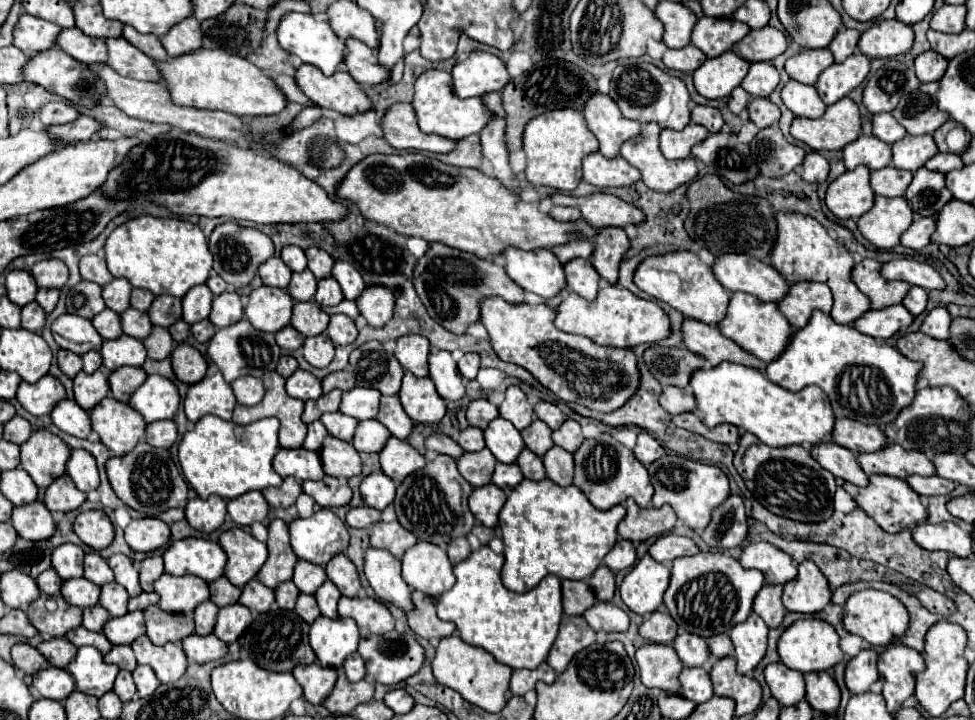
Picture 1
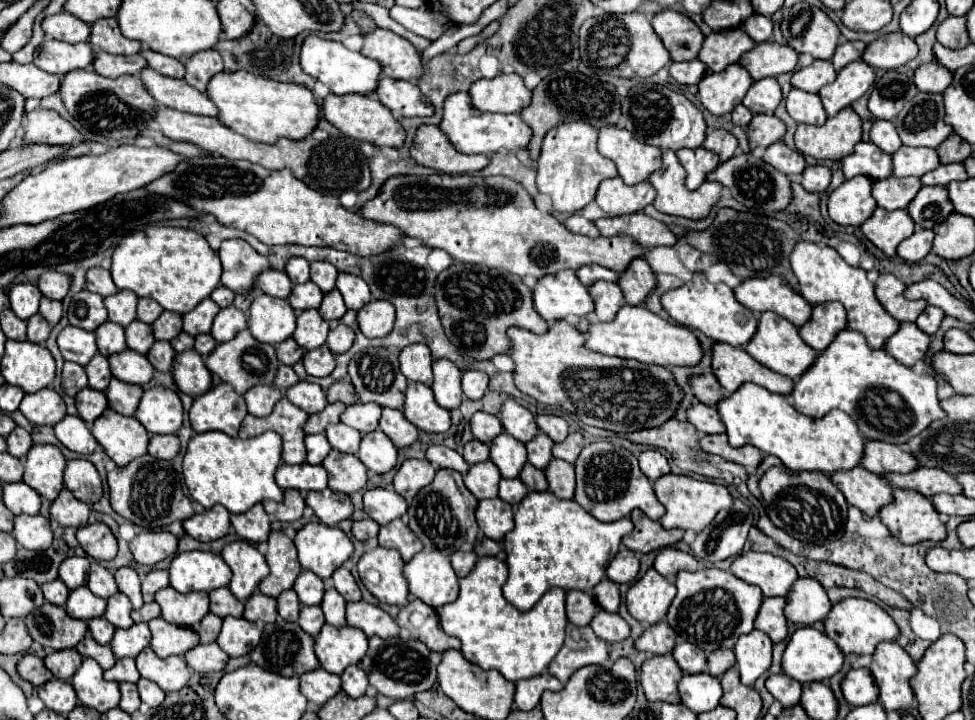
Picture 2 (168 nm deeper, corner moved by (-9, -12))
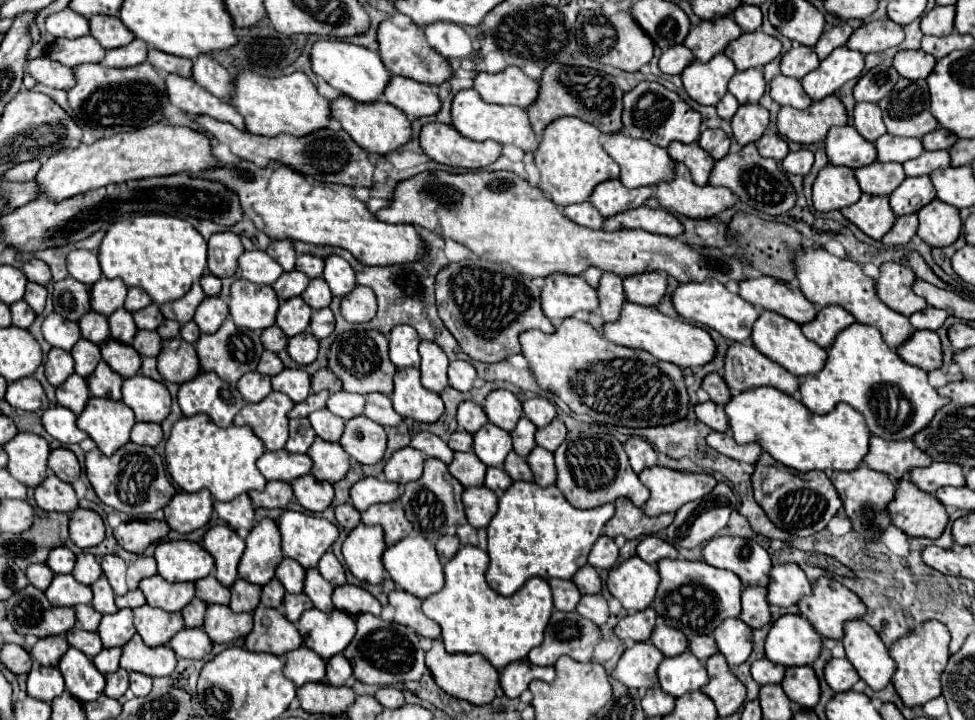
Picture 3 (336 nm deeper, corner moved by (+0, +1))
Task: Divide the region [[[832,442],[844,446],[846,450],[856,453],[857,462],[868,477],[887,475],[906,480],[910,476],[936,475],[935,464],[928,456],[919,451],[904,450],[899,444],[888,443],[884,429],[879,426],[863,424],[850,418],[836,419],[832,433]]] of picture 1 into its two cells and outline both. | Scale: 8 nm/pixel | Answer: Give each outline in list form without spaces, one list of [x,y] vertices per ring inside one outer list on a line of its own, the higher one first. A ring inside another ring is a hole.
[[[850,418],[836,419],[832,442],[844,446],[846,450],[851,450],[857,456],[863,453],[879,452],[888,445],[884,429]]]
[[[888,443],[885,449],[859,454],[856,459],[868,477],[887,475],[906,480],[914,475],[936,475],[932,459],[923,452],[904,450],[899,444]]]

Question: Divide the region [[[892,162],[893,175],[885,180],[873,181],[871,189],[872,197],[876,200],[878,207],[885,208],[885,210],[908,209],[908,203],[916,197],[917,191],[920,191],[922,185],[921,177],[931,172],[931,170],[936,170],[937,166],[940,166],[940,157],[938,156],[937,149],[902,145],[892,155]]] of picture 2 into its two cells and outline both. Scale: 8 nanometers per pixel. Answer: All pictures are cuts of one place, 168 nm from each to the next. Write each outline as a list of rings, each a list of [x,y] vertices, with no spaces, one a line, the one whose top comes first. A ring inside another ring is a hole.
[[[903,145],[892,155],[892,162],[893,176],[897,178],[921,178],[931,170],[936,170],[941,164],[937,149]]]
[[[891,175],[885,180],[873,181],[871,194],[880,208],[889,211],[908,209],[908,203],[916,197],[921,185],[921,178]]]

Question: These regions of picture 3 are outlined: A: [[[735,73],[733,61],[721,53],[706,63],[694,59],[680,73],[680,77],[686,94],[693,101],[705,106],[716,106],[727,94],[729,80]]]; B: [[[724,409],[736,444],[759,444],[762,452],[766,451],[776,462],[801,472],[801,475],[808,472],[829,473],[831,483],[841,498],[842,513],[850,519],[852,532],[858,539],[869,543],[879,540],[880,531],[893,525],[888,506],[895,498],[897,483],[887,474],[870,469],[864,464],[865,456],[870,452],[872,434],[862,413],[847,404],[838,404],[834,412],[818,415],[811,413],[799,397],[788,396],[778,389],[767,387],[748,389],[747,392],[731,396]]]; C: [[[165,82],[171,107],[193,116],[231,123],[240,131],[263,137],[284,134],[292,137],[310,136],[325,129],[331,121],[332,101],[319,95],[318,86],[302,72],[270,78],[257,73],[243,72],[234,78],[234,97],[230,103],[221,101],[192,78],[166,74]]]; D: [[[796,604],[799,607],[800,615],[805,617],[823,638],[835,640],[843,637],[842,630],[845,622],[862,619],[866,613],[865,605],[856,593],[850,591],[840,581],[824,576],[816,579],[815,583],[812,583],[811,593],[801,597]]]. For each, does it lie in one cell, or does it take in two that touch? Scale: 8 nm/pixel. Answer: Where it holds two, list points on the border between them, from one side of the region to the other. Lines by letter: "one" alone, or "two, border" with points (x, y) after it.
A: one
B: two, border (863, 464), (861, 463), (853, 471), (831, 471), (829, 473)
C: two, border (230, 101), (230, 104), (243, 118), (248, 130)
D: one

